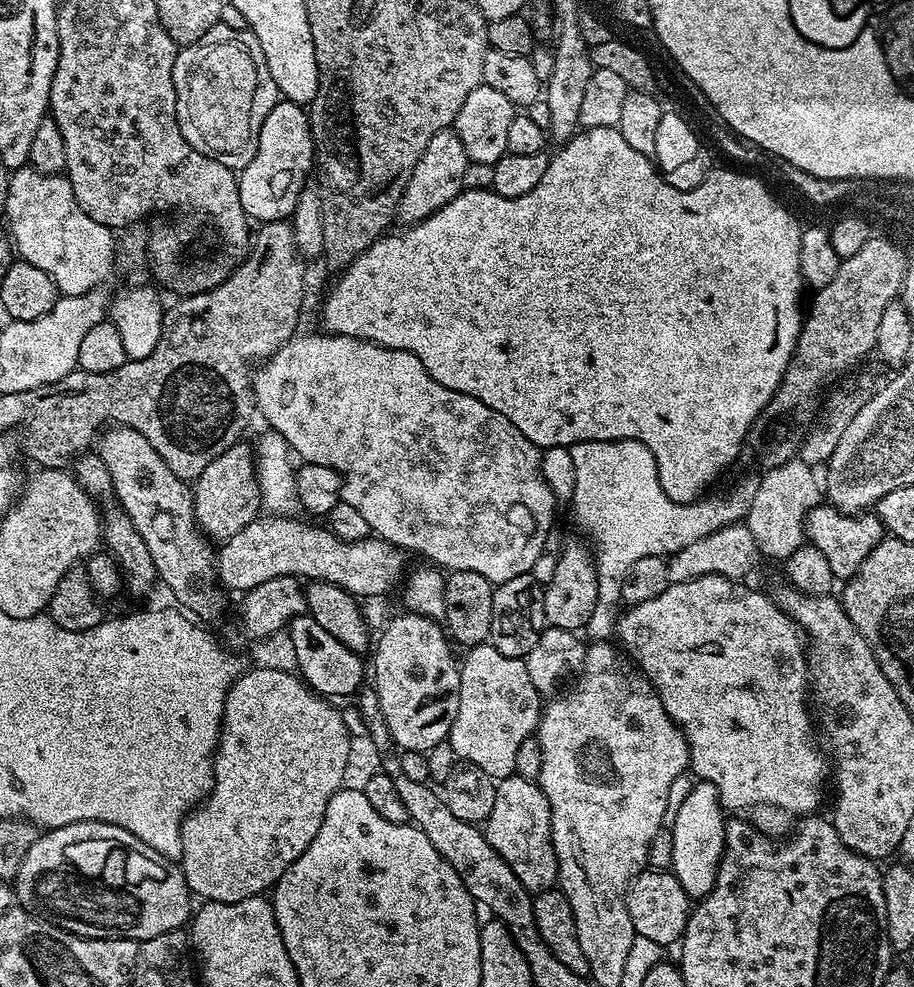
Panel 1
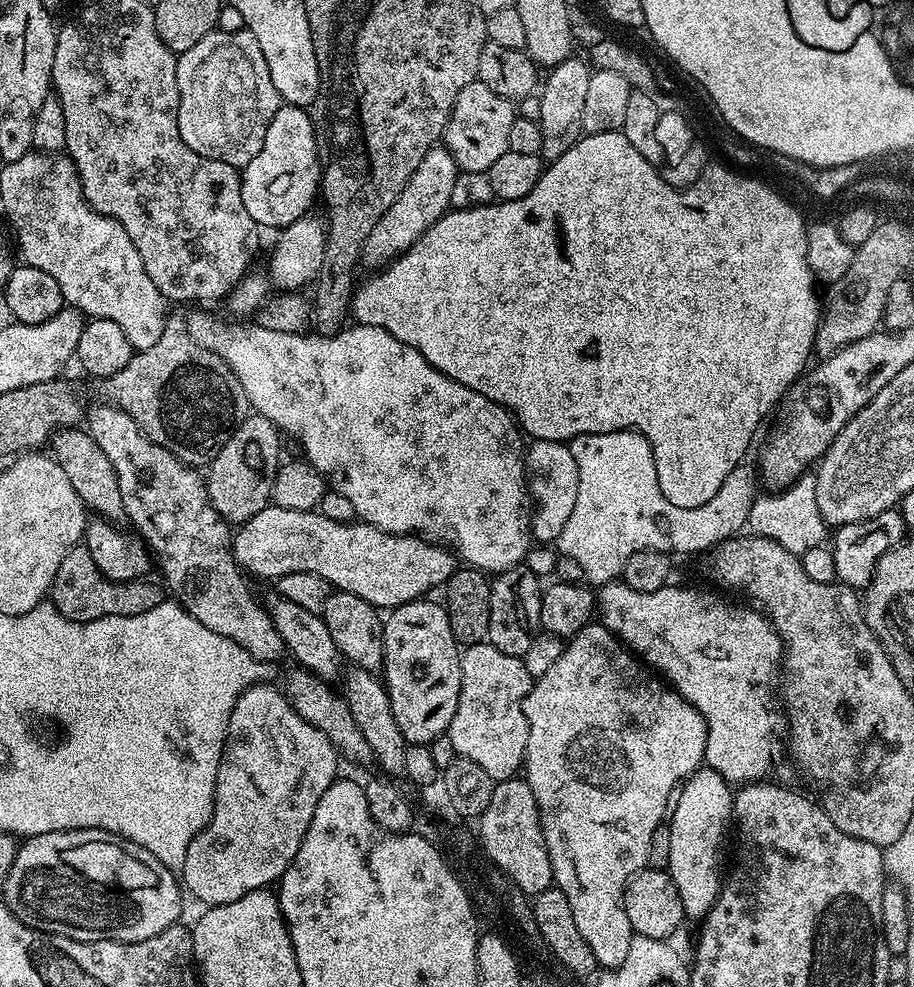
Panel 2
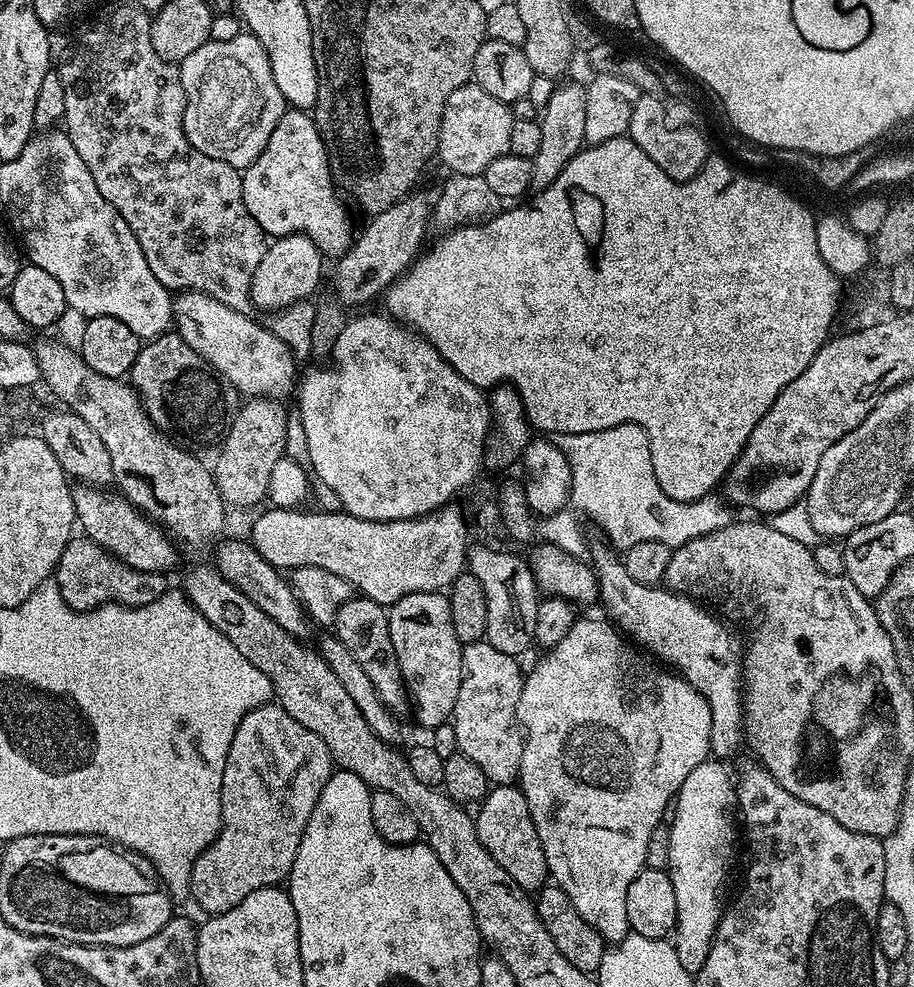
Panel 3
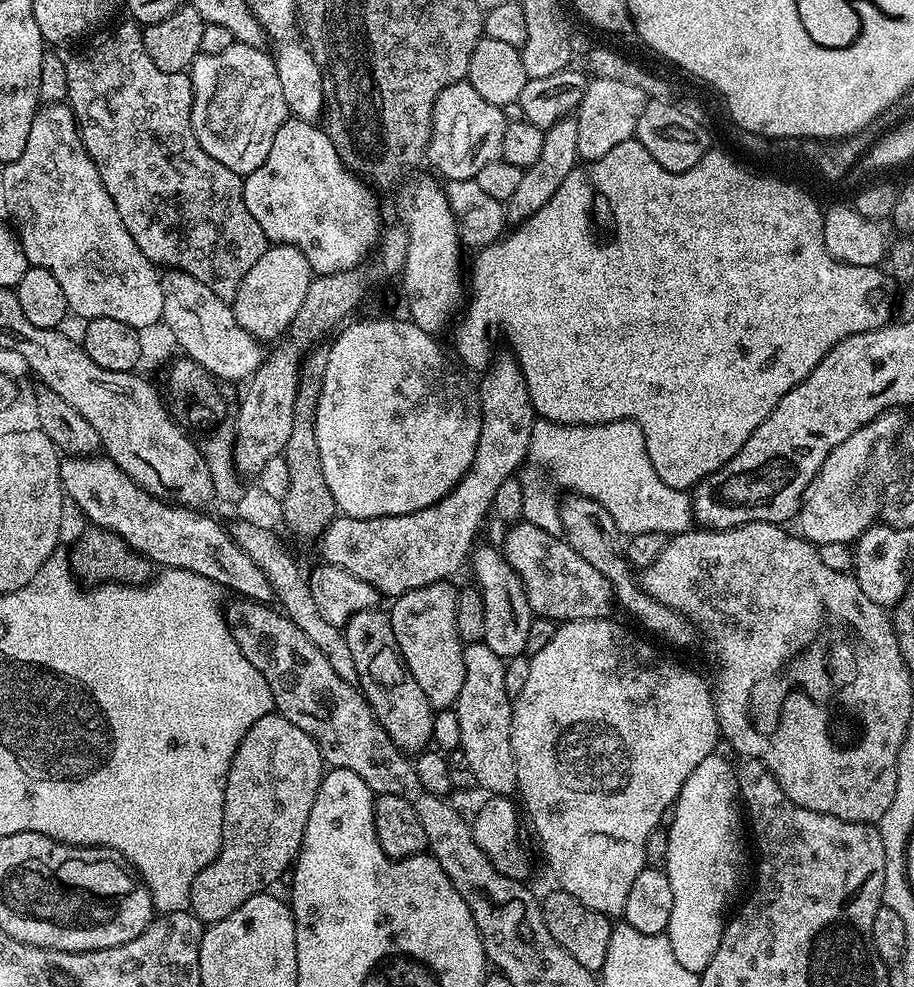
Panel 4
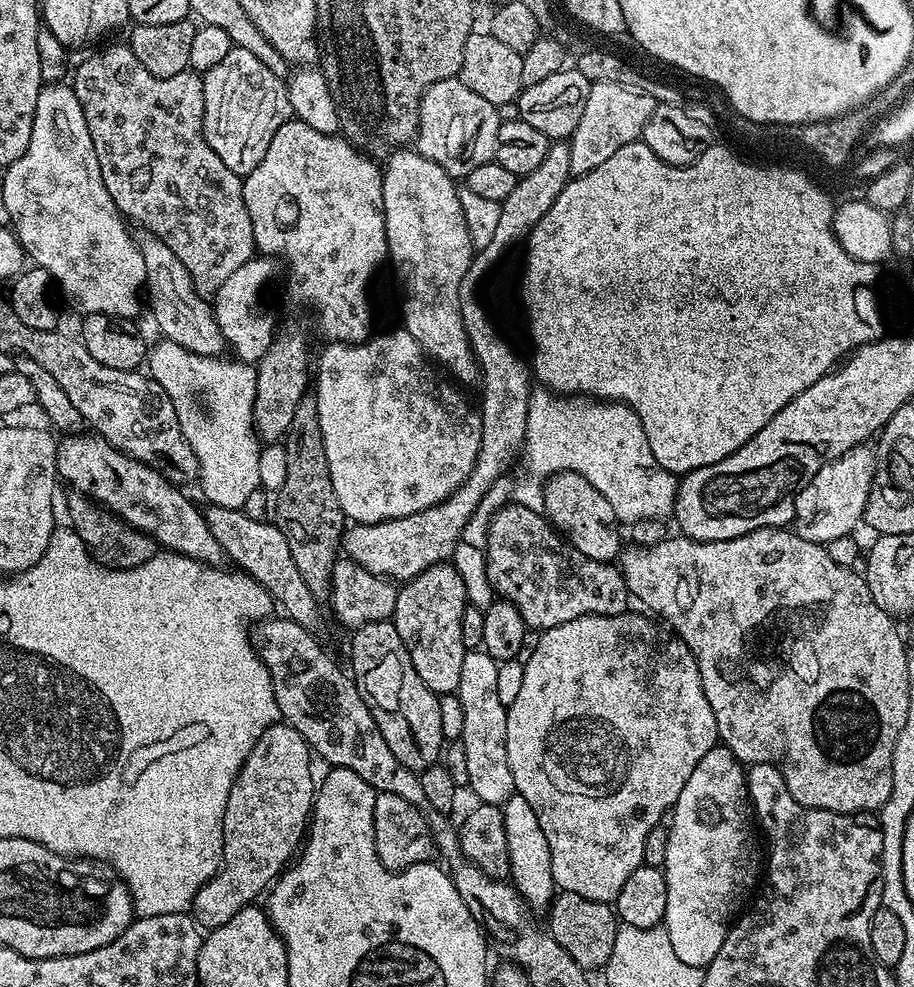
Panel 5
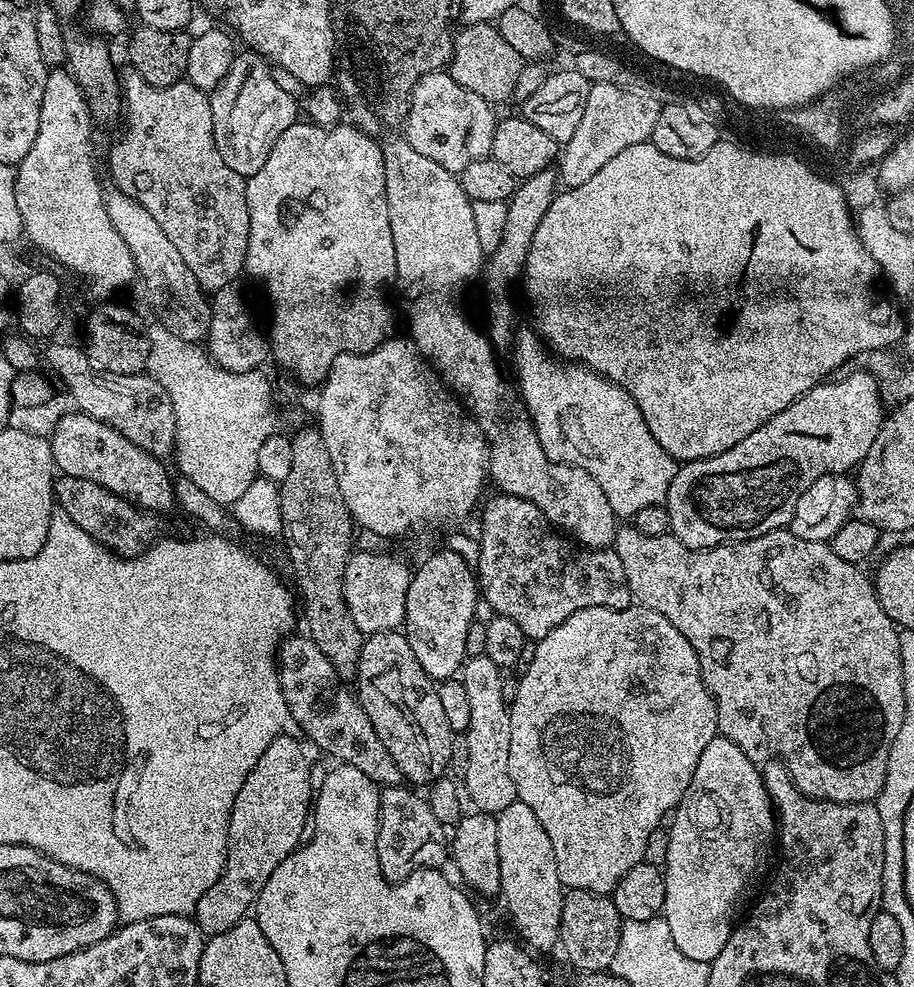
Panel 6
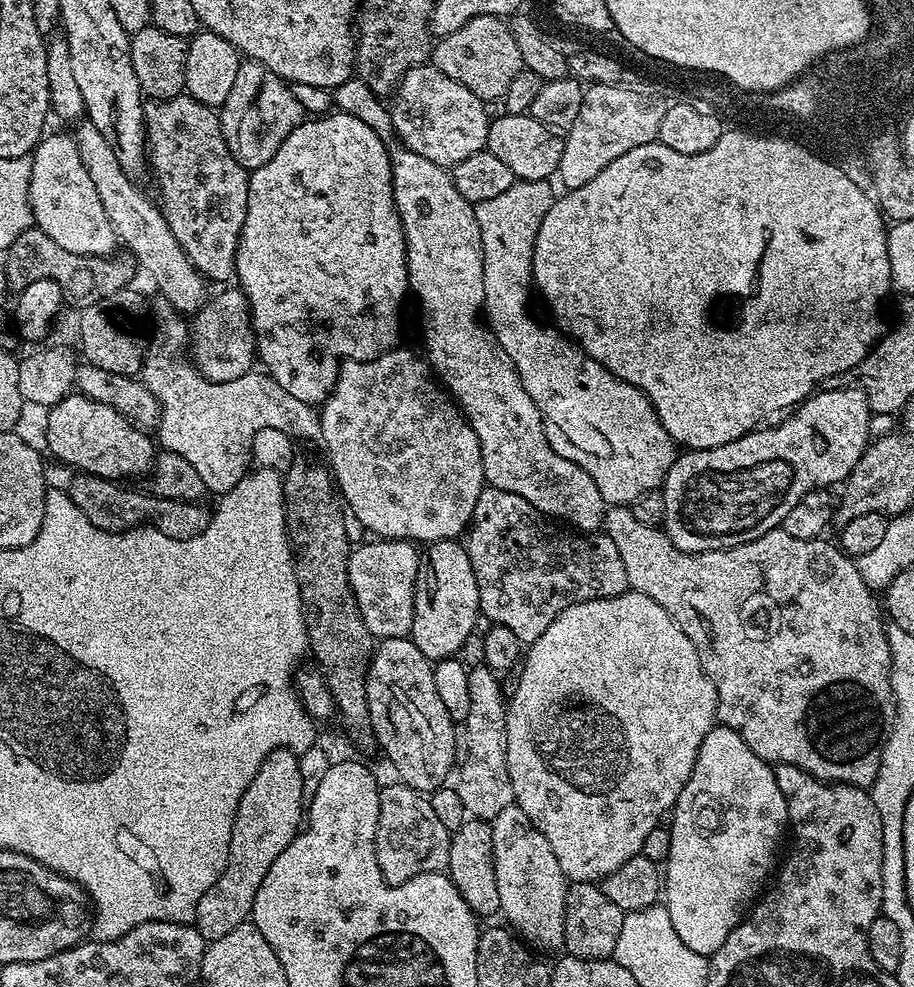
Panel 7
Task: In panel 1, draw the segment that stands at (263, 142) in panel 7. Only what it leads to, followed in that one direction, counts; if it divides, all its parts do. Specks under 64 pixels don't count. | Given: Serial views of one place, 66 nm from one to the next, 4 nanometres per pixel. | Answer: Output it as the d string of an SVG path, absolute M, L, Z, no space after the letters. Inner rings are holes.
M221 23L202 34L198 42L177 51L174 90L182 138L206 158L214 158L214 162L233 170L246 167L254 158L262 122L282 99L274 78L270 78L270 66L266 66L266 54L262 54L258 38L250 31L230 30Z

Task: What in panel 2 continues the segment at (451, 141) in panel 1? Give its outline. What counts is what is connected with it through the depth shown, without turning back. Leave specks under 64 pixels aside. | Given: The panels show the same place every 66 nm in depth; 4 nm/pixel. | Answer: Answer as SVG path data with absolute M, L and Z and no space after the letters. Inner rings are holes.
M443 146L431 148L426 158L418 162L418 170L410 174L410 182L402 186L402 194L394 198L394 206L390 206L386 214L378 218L378 226L370 230L370 238L366 238L360 251L360 260L368 260L372 270L380 270L410 250L410 246L414 246L414 242L418 242L422 234L426 234L426 230L430 230L430 226L434 226L434 222L438 222L438 218L449 211L450 193L454 190L454 182L460 172L450 149Z

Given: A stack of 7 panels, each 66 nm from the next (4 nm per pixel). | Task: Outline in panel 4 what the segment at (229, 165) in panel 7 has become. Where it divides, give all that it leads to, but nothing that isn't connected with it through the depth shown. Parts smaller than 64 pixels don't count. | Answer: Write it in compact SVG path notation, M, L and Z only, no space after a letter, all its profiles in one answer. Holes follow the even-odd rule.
M135 22L127 23L118 25L109 36L104 36L97 44L82 49L73 60L69 59L66 63L66 86L68 87L66 103L76 116L76 125L80 131L82 146L86 146L86 154L90 154L90 158L98 170L98 178L102 178L102 186L106 186L106 194L110 194L114 206L118 206L118 214L122 218L122 222L126 222L126 230L130 230L130 238L134 238L138 250L142 250L142 254L146 254L146 258L153 264L157 266L165 264L165 269L190 274L194 278L198 278L198 282L202 282L202 286L210 286L210 290L214 290L214 294L218 294L218 298L231 302L236 296L242 278L246 278L250 266L254 266L254 262L258 262L258 258L262 258L262 254L270 247L270 242L266 238L262 226L258 226L258 222L254 222L254 214L250 214L250 210L246 210L242 177L234 174L234 170L226 170L226 166L222 166L222 162L210 158L210 154L206 154L206 150L202 150L202 146L194 134L191 75L188 72L158 70L158 66L154 66L150 54L146 54L144 49L144 33L141 25Z

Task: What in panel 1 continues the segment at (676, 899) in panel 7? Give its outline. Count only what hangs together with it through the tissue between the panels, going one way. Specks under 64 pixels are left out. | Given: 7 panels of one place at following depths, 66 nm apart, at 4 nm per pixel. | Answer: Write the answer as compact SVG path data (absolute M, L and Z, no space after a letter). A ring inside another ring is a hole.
M703 782L693 783L690 794L686 794L686 799L682 801L682 806L670 826L674 840L673 862L670 870L676 875L682 890L686 890L690 898L703 898L712 892L716 876L720 872L720 860L724 857L725 823L726 810L720 804L720 795L715 786Z

